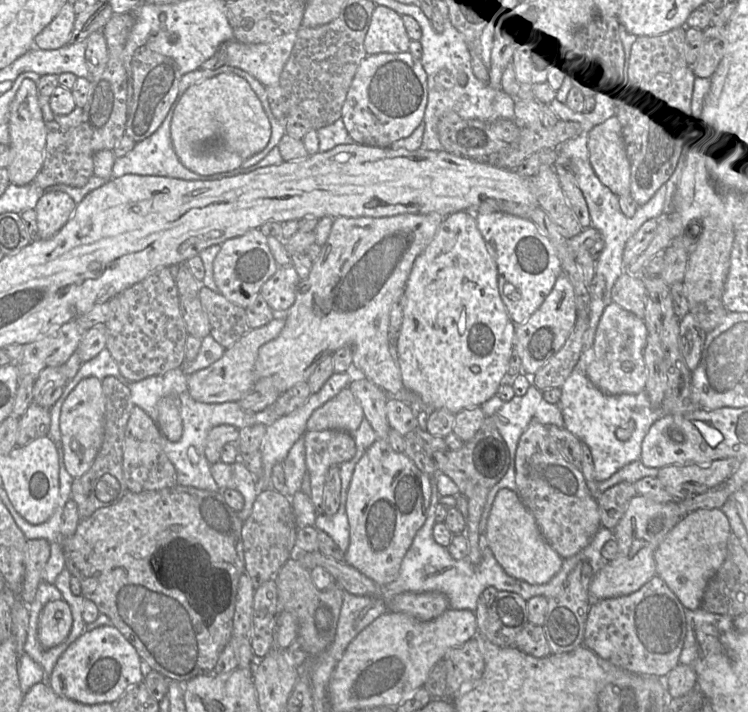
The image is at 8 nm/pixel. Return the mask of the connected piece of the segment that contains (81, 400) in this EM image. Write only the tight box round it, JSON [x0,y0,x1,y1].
[60,377,106,479]

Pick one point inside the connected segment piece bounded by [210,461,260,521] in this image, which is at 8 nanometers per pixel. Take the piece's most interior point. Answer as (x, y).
(236, 476)

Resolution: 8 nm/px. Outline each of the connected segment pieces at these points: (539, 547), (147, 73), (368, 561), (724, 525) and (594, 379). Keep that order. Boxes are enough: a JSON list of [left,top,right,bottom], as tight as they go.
[[485,489,563,584],[125,47,183,142],[344,439,431,586],[655,509,731,609],[586,303,648,394]]

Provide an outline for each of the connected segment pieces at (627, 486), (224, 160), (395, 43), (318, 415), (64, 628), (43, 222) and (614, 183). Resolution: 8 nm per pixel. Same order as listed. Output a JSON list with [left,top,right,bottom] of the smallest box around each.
[[596,482,635,530],[171,73,271,175],[364,5,410,54],[307,387,364,433],[38,600,73,649],[34,190,75,240],[587,117,631,197]]

